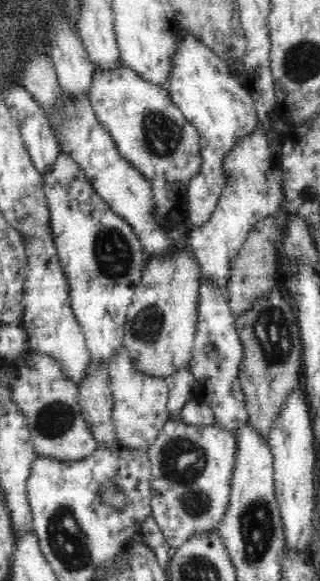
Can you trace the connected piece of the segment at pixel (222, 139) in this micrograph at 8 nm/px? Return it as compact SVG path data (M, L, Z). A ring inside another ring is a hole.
M179 31L181 46L175 48L172 55L172 66L169 72L169 83L166 85L173 103L182 111L185 119L194 125L199 132L201 148L202 166L200 172L193 176L187 184L188 197L188 219L190 225L203 225L215 211L216 203L222 193L226 182L226 171L223 169L223 162L226 153L240 140L245 134L250 134L259 123L258 113L254 106L247 86L242 85L239 79L233 77L231 69L226 61L221 60L207 44L203 44L197 36L184 34Z

